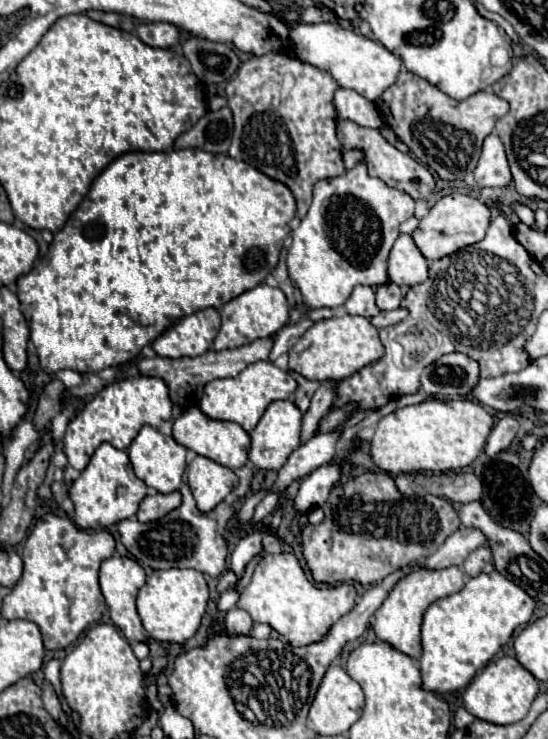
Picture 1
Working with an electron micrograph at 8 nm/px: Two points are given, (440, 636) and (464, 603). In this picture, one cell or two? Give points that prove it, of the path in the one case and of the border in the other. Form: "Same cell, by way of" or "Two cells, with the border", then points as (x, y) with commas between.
Same cell, by way of (457, 638)

